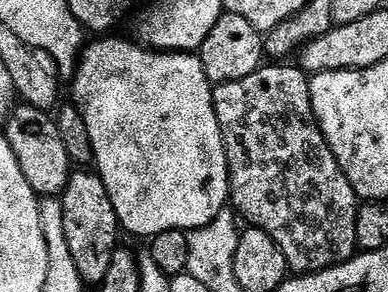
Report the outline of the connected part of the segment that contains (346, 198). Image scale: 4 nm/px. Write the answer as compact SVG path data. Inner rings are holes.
M263 65L248 77L217 84L214 108L220 121L226 155L230 158L230 197L233 210L251 227L262 227L284 253L294 273L322 271L346 263L359 250L356 217L360 200L340 169L324 133L318 127L310 100L310 79L301 66Z

